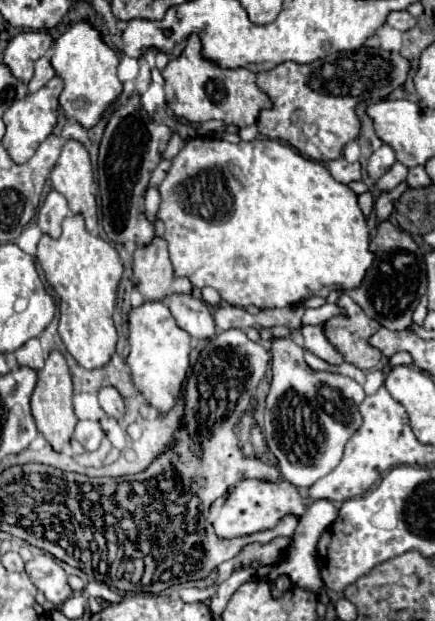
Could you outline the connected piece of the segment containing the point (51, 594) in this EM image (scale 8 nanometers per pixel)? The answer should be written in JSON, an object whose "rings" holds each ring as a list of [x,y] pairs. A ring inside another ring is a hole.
{"rings":[[[49,553],[35,555],[29,563],[25,563],[25,571],[31,577],[33,585],[45,593],[47,601],[61,605],[63,601],[67,601],[67,597],[71,597],[67,573],[53,555]]]}

